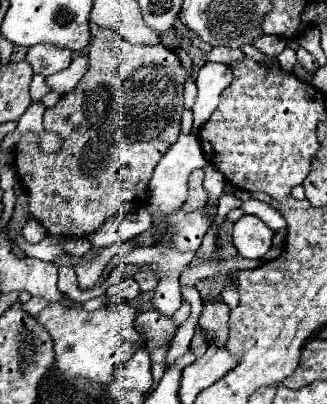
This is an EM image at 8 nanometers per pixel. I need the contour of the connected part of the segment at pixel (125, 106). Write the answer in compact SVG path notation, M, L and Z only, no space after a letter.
M100 27L96 31L96 35L90 39L90 51L88 51L88 71L84 73L84 77L78 81L78 85L66 93L54 107L44 111L44 129L50 133L60 135L62 139L62 149L56 153L44 153L40 149L40 137L36 133L24 133L20 143L16 145L16 171L18 177L22 181L22 185L28 191L28 205L30 205L30 215L40 221L46 231L50 235L60 235L60 237L68 237L68 235L76 235L76 237L86 237L88 233L92 233L98 225L102 225L108 217L116 215L116 213L130 213L130 211L138 211L140 207L146 205L148 201L148 183L152 179L152 171L156 167L156 163L162 159L162 155L166 153L166 149L176 141L178 133L180 133L180 117L184 111L184 103L182 103L182 91L184 91L184 69L180 65L180 59L164 45L132 45L126 39L122 39L120 35L116 35L116 31L108 31L108 27Z

